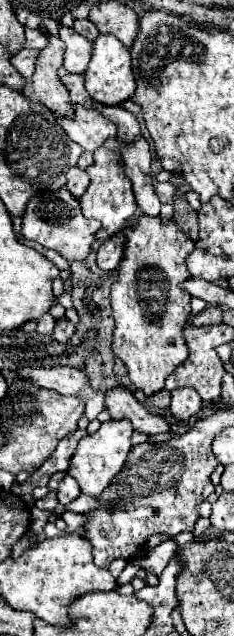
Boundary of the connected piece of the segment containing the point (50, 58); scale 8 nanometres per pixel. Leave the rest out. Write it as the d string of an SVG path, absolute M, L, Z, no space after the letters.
M38 26L38 30L48 38L48 46L40 50L36 60L36 70L30 78L26 78L22 94L34 102L44 104L56 114L62 114L62 116L72 114L68 90L58 80L58 70L62 68L64 44L60 42L58 36L50 34L44 26Z

